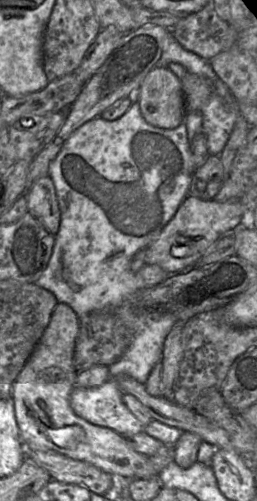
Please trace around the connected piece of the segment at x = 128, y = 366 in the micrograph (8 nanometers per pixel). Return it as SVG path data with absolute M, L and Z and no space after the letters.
M136 94L133 96L134 102L128 109L128 111L119 119L108 121L101 116L93 118L83 125L81 125L63 144L59 154L54 159L50 165L49 176L52 179L56 196L58 200L58 205L61 213L60 228L55 235L55 245L50 257L49 263L36 281L36 284L43 287L44 289L50 291L55 295L58 303L68 304L77 314L81 317L89 312L111 309L116 312L116 314L122 320L122 323L126 326L129 332L130 343L124 354L112 365L109 366L110 376L105 383L101 386L94 388L83 388L75 387L70 395L70 406L73 411L86 421L101 427L110 428L125 438L131 437L135 434L140 433L144 430L143 424L136 418L133 413L127 408L122 400L123 391L119 388L116 377L122 374L131 376L132 378L144 384L153 369L153 367L162 361L162 351L163 344L166 336L176 324L175 317L170 313L157 313L155 311L147 310L142 307L137 307L133 304L133 297L136 292L142 288L141 282L138 279L138 275L133 273L130 269L130 261L135 253L141 249L147 248L147 246L152 243L161 233L163 228L168 224L168 222L175 216L180 205L184 199L189 195L192 177L196 170L194 165L194 155L191 150L191 142L188 139L187 129L185 123L180 124L174 129L162 129L155 127L146 122L143 118L140 110L140 106L137 102Z

